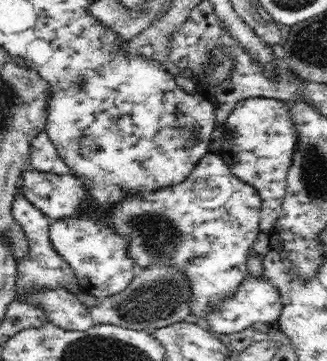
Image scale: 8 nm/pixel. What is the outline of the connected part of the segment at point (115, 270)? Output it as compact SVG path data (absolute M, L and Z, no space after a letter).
M84 210L82 216L51 222L49 238L58 255L78 276L78 289L97 299L120 293L135 276L134 260L128 256L128 242L112 226L100 222L98 210Z

